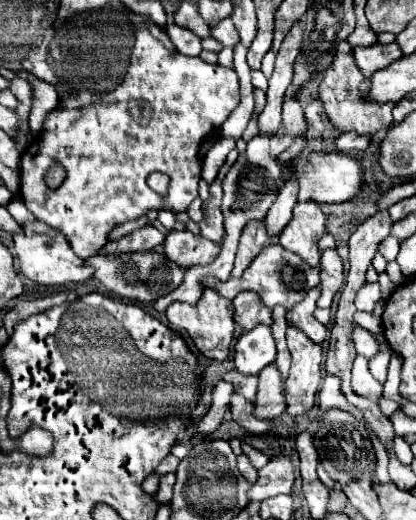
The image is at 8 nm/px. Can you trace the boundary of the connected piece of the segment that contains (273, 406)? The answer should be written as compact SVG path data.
M269 364L259 372L259 394L255 400L255 416L263 420L273 420L285 410L287 400L281 372L275 364Z

